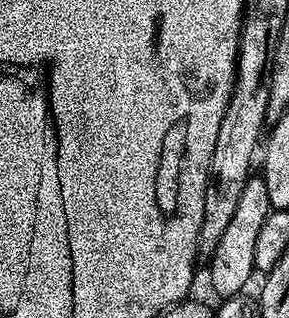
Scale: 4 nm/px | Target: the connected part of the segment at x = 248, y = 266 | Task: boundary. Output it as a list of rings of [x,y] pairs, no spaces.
[[[252,175],[248,183],[244,183],[244,191],[240,194],[240,203],[228,228],[224,231],[223,238],[216,245],[214,256],[209,258],[210,285],[219,293],[219,298],[237,297],[250,281],[250,276],[255,276],[256,270],[256,238],[260,235],[260,227],[264,227],[264,219],[271,213],[268,203],[268,187],[264,187],[261,175]]]

